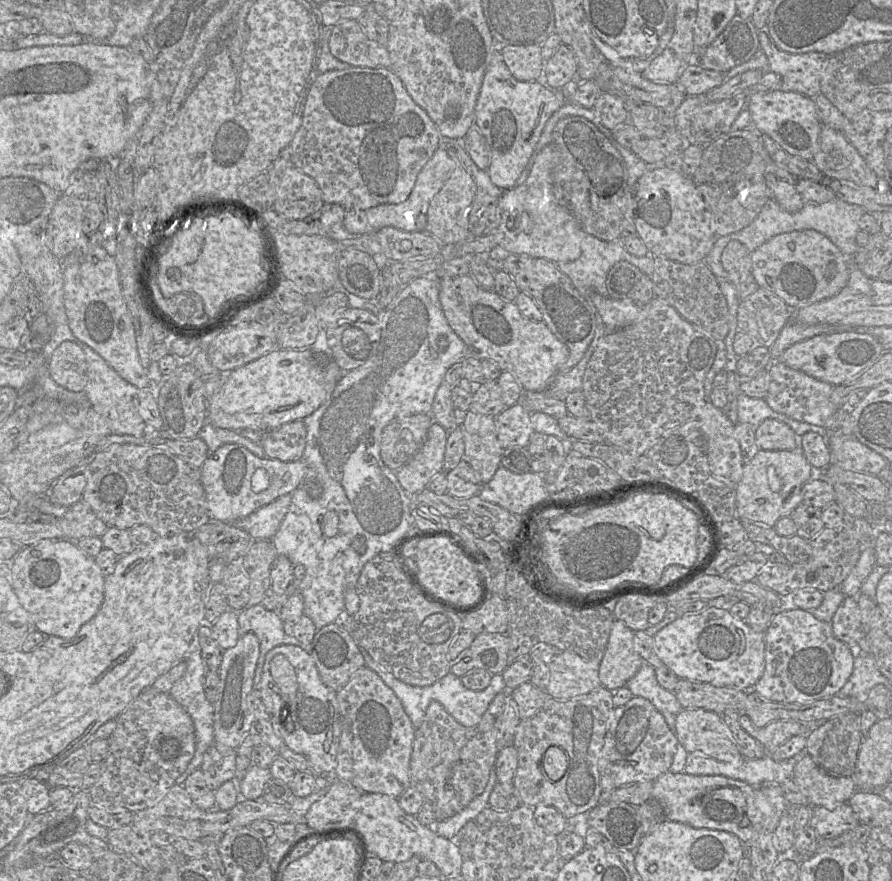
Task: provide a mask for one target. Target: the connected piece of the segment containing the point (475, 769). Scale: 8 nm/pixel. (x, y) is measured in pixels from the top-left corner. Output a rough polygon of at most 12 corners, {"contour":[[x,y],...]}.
{"contour":[[508,696],[460,724],[430,702],[415,730],[411,786],[436,821],[484,791]]}

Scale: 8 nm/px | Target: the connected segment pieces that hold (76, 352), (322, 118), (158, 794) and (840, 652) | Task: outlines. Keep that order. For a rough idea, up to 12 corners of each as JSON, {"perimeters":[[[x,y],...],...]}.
{"perimeters":[[[62,342],[48,360],[52,379],[82,392],[88,381],[84,351]],[[390,68],[321,73],[290,145],[324,203],[404,202],[441,141]],[[144,690],[116,718],[91,805],[155,805],[185,772],[194,725]],[[777,610],[751,690],[808,704],[839,693],[855,649],[830,623]]]}

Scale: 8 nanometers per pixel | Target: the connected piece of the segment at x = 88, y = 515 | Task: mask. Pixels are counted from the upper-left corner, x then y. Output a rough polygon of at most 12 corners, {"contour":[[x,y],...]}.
{"contour":[[83,500],[62,511],[65,539],[101,537],[108,529]]}

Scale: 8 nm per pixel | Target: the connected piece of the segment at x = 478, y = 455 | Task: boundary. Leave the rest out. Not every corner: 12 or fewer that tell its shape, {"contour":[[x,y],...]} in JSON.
{"contour":[[468,410],[466,459],[487,484],[501,466],[495,417]]}

